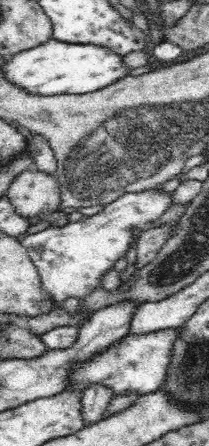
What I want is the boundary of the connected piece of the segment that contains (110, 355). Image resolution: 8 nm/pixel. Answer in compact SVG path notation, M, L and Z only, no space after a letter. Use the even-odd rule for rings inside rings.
M185 326L163 328L163 330L155 330L155 332L145 332L145 334L129 334L117 340L117 342L113 342L109 348L105 348L99 354L95 354L93 358L73 362L71 368L69 368L69 374L67 374L65 391L79 391L82 396L84 390L91 385L103 385L103 387L111 389L113 396L130 395L131 393L135 393L137 396L145 396L146 394L159 391L168 377L168 366L171 362L170 356L174 349L174 342L182 337Z

